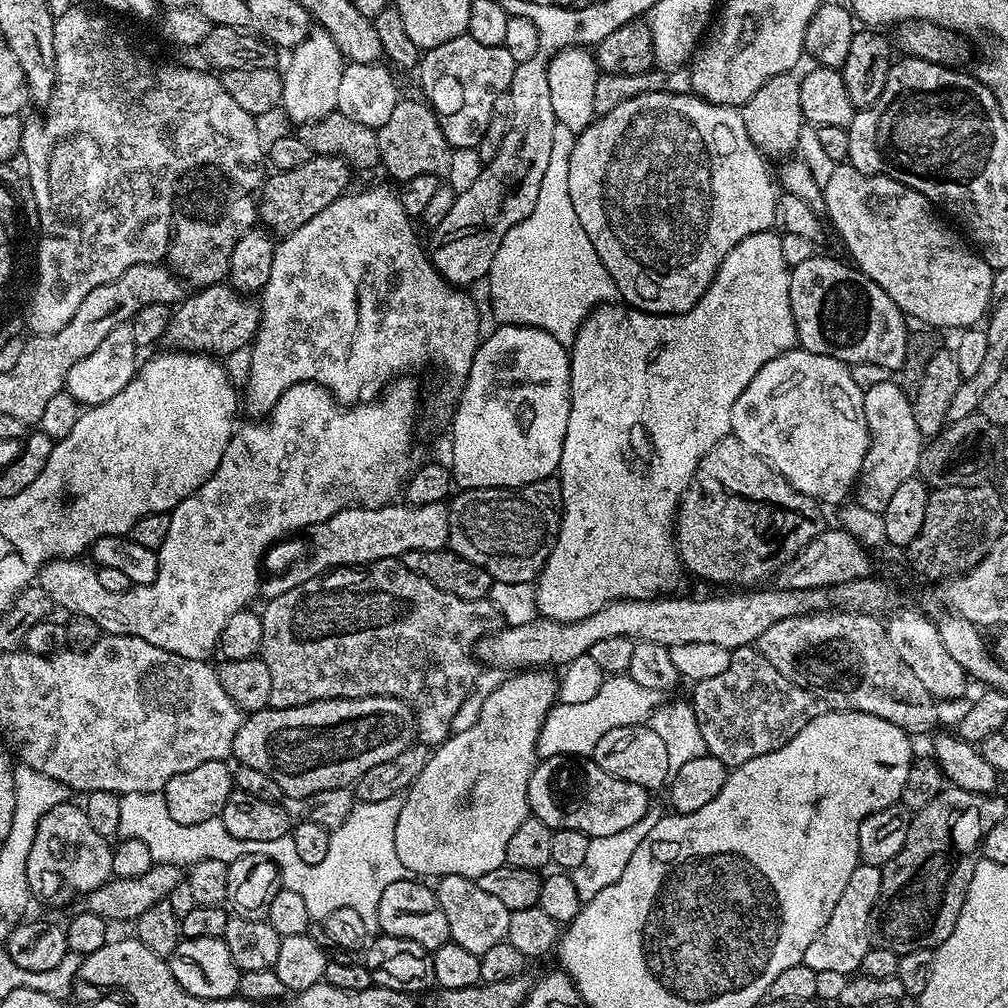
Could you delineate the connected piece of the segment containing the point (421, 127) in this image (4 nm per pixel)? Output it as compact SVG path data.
M399 99L385 125L377 129L379 165L394 178L403 182L420 174L446 178L452 164L453 148L437 122L436 114L421 99Z

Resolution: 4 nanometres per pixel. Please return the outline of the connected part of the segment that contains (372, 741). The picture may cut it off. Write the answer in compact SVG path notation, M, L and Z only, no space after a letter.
M371 696L370 698L354 698L353 700L319 700L313 704L303 704L293 708L274 708L269 706L260 712L245 715L240 721L240 729L234 738L232 756L235 759L238 758L237 761L240 764L254 766L254 770L262 770L266 774L270 774L270 778L274 778L274 782L278 782L278 786L282 786L285 797L291 798L293 796L294 799L303 801L305 798L318 794L322 790L334 790L335 788L347 788L355 785L356 780L362 778L362 774L366 774L366 770L370 770L370 766L378 766L378 762L390 762L390 758L398 758L398 754L402 754L402 750L410 747L416 739L416 719L414 714L398 698Z

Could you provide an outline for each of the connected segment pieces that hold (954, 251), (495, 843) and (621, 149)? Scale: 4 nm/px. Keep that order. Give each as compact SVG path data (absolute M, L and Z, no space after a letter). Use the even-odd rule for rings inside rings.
M840 162L827 173L822 191L823 211L826 216L828 212L827 219L830 224L832 219L841 242L848 247L848 252L852 255L851 263L874 282L878 282L878 286L882 286L882 290L890 294L890 298L899 306L905 317L913 321L921 320L924 323L921 325L931 326L936 330L963 330L979 325L989 315L990 305L994 300L994 270L980 257L979 252L969 247L959 235L956 237L936 217L937 209L932 201L926 199L918 190L889 176L862 174L862 170L858 170L853 164Z
M520 670L515 674L509 675L497 688L491 689L491 691L483 697L481 702L481 716L474 726L471 726L470 730L463 730L461 733L455 733L449 736L443 744L439 745L439 747L429 755L426 766L422 770L422 774L418 774L418 778L415 782L408 787L407 792L403 793L401 813L398 814L397 825L394 827L394 847L408 874L411 874L416 878L428 878L424 876L432 876L431 878L461 876L467 880L476 881L482 874L487 874L490 870L498 870L503 864L508 862L508 859L506 858L506 846L510 843L510 837L516 833L518 826L522 826L522 822L526 822L526 818L530 815L528 806L528 787L530 786L532 771L535 770L538 763L538 757L536 755L538 734L542 730L544 719L548 717L548 712L558 700L557 677L552 677L548 672L551 671Z
M651 92L614 106L610 114L596 116L589 127L577 135L570 154L570 202L574 202L574 214L578 214L578 222L582 222L582 230L586 230L590 242L594 242L594 250L598 250L598 258L602 258L602 266L606 266L619 299L625 305L639 312L685 312L695 306L702 294L706 294L710 282L714 282L714 274L718 274L718 266L722 266L726 254L730 254L742 238L769 231L773 227L778 188L773 173L772 176L768 173L768 167L769 161L756 149L754 142L750 142L750 134L746 134L746 126L736 108L711 104L695 94Z

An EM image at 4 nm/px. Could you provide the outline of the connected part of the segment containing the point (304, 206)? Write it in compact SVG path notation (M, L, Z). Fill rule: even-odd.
M317 155L295 170L273 171L258 189L259 223L276 238L294 234L298 226L306 226L314 214L322 214L326 206L349 191L348 172L350 166L345 160Z

